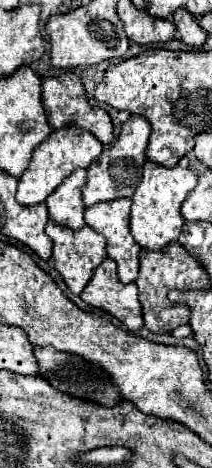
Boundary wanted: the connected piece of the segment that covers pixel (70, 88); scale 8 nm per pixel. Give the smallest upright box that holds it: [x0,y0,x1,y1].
[42,73,114,145]

